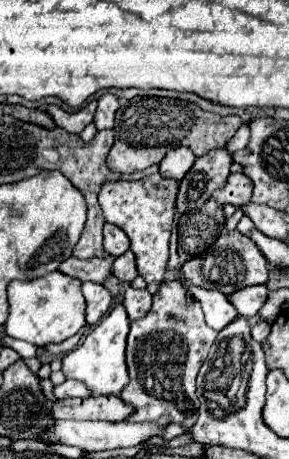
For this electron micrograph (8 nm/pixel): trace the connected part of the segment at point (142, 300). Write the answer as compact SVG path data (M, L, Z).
M128 287L124 293L124 301L122 301L126 313L130 319L138 319L142 315L148 313L150 305L152 305L152 295L146 289L134 289Z

